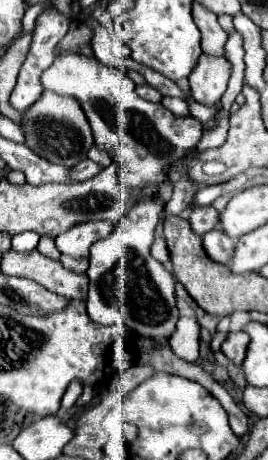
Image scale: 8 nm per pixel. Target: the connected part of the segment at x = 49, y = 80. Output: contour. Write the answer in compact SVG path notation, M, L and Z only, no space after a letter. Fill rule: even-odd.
M62 54L62 56L58 56L56 62L48 70L44 70L42 86L46 90L56 92L56 94L78 98L78 102L80 102L80 106L82 106L82 110L84 110L90 126L92 126L96 144L100 144L104 150L112 152L114 162L120 164L120 184L126 190L126 194L122 194L124 204L130 202L134 188L154 184L154 182L164 182L164 178L166 178L164 174L166 174L168 166L174 160L182 158L202 138L202 122L198 122L194 118L176 118L160 102L148 102L148 100L140 98L134 92L134 82L124 74L124 70L120 66L102 64L94 56L88 56L88 58L84 58L84 54Z

